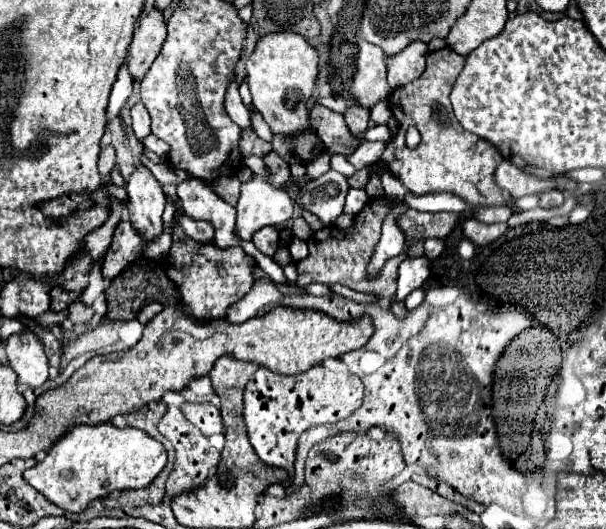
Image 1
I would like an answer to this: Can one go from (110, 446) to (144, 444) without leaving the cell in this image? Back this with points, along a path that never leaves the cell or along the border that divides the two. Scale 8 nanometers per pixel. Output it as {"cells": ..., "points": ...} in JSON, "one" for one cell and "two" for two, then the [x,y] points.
{"cells":"one","points":[[127,448]]}

